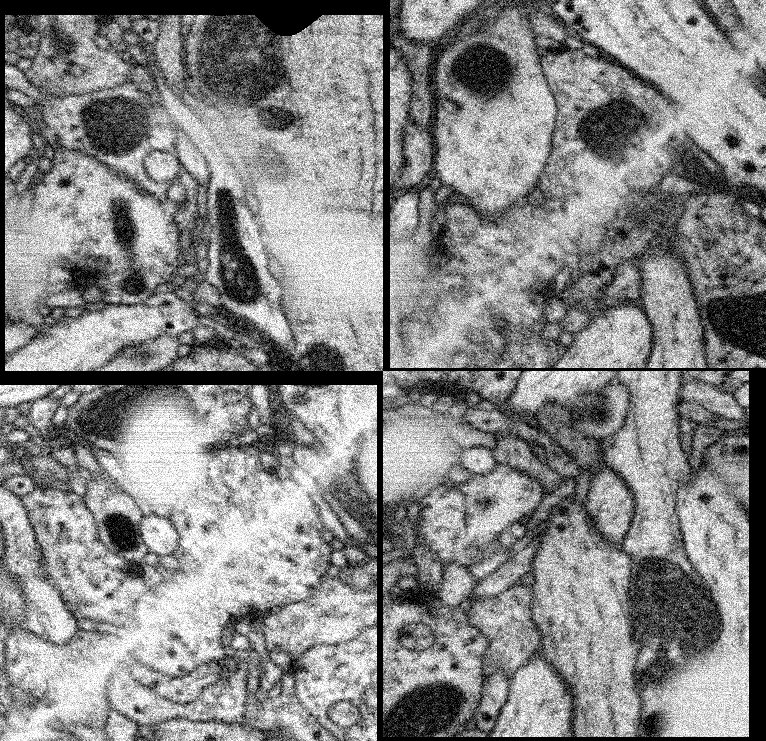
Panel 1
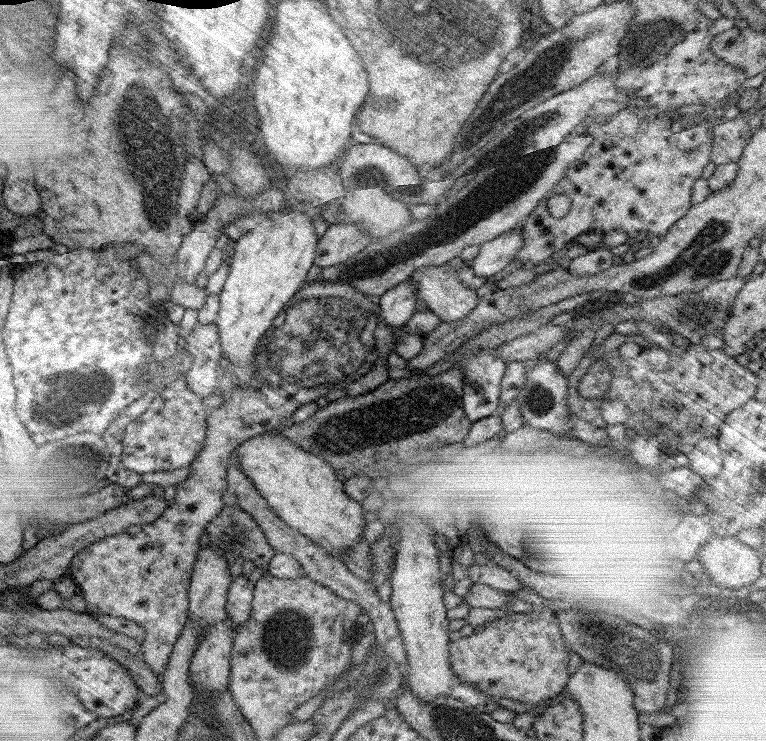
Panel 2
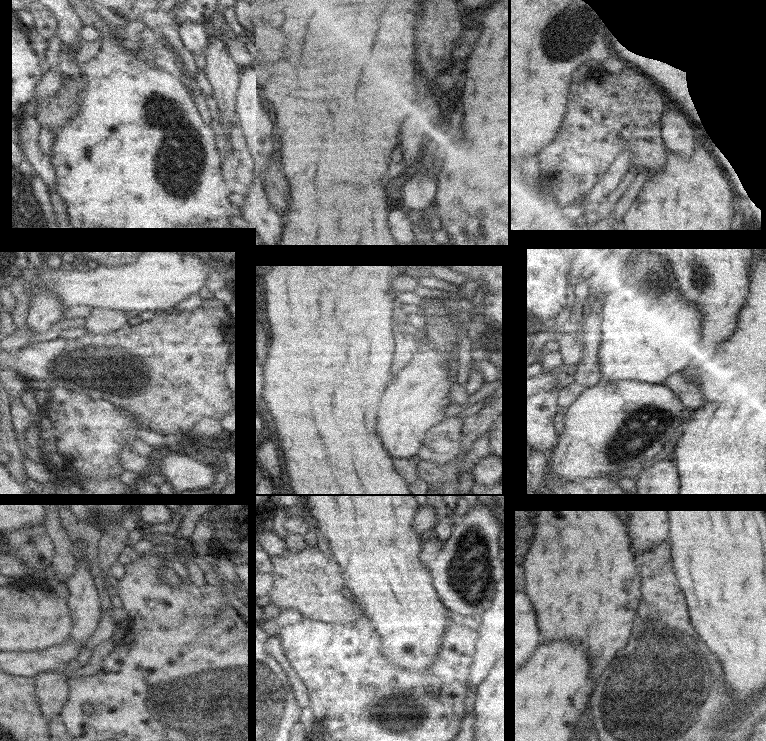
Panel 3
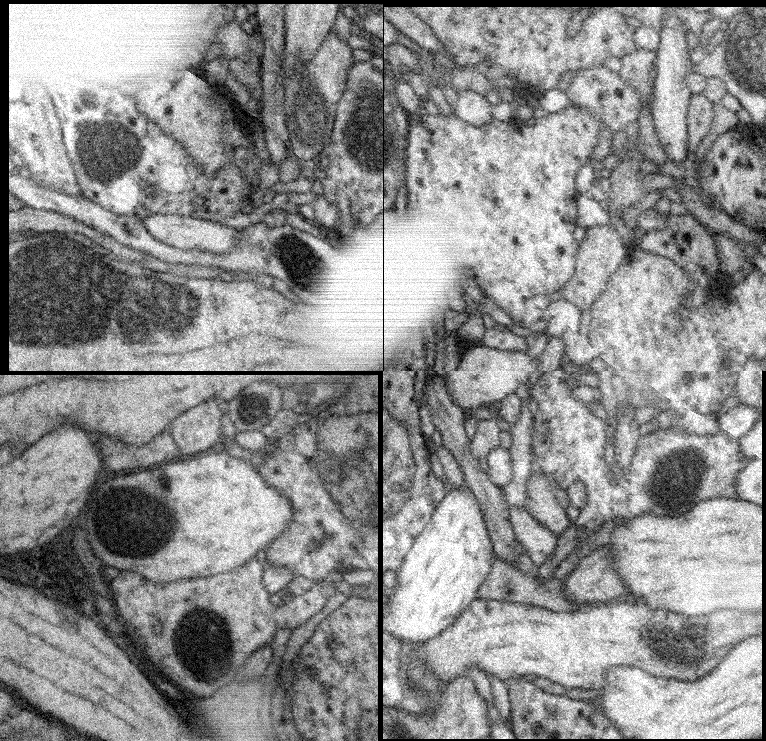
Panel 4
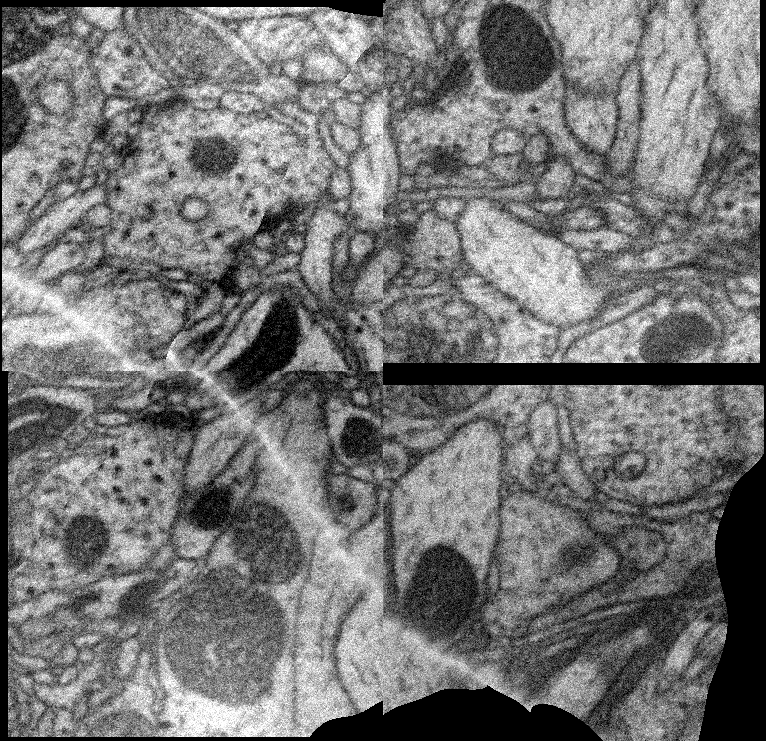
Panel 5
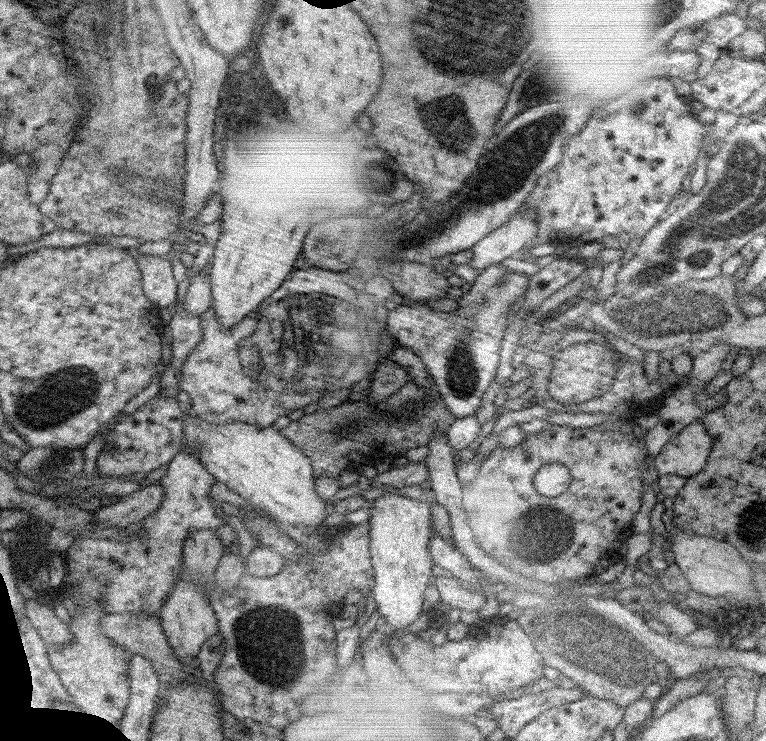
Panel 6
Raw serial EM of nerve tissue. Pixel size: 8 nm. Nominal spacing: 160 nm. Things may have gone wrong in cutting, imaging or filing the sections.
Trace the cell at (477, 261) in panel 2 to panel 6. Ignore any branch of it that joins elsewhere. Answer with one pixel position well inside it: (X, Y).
(511, 240)

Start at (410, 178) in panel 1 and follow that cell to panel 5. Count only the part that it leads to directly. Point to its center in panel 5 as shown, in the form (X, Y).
(354, 500)

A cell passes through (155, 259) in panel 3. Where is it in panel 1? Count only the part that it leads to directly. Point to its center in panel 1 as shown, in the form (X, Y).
(54, 361)

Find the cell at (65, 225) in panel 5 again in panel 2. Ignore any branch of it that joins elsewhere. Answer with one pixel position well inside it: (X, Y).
(706, 458)

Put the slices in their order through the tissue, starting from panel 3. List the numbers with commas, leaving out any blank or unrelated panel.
3, 1, 4, 5, 6, 2

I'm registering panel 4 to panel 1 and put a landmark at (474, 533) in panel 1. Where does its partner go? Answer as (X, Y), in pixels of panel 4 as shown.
(569, 461)

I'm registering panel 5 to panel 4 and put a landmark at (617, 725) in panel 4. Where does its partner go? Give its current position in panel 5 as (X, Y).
(745, 158)

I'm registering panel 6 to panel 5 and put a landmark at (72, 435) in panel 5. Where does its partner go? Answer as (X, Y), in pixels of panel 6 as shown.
(653, 233)

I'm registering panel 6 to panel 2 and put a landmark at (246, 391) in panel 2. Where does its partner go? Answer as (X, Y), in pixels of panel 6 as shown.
(229, 394)

